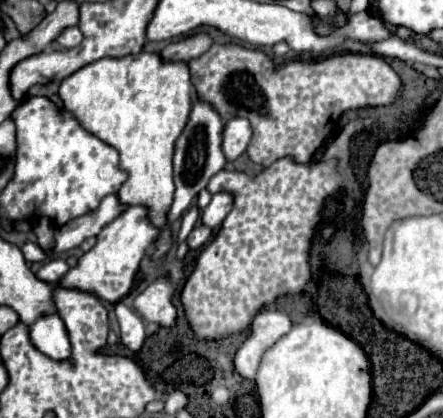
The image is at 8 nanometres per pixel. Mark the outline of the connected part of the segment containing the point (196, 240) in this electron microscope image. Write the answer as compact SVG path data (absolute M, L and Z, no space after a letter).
M197 226L197 228L193 228L193 232L191 232L191 236L187 238L187 244L189 244L189 248L191 250L197 250L197 248L201 248L201 246L205 246L207 242L209 242L209 238L211 238L211 228L207 228L207 226Z

